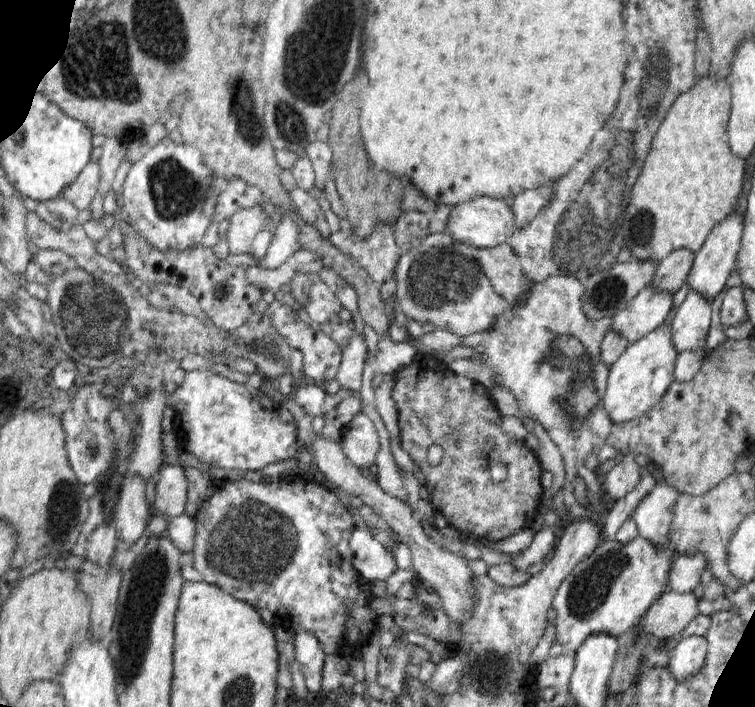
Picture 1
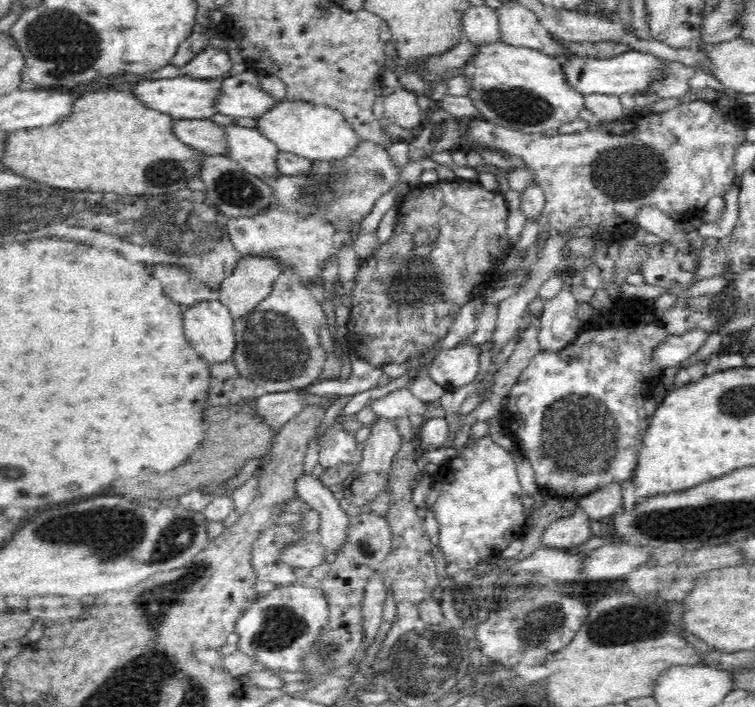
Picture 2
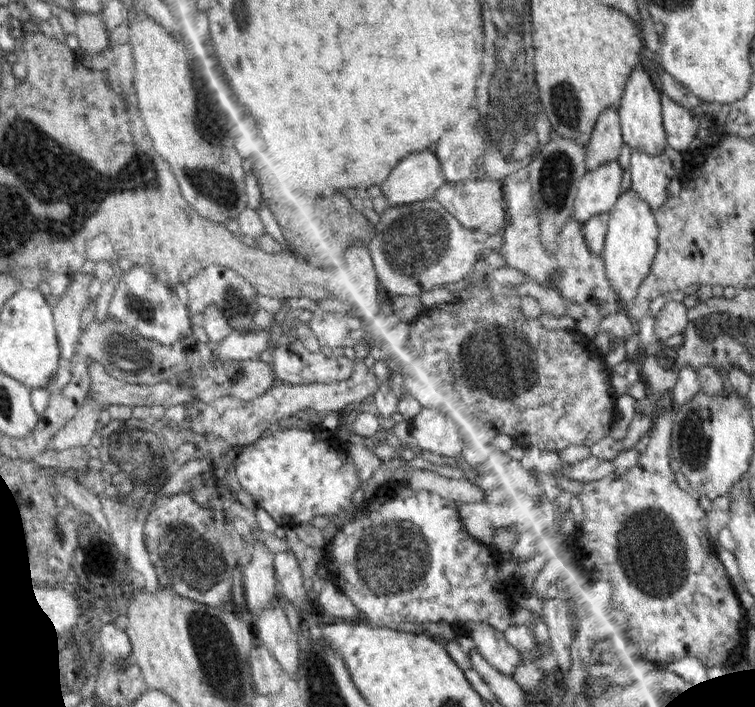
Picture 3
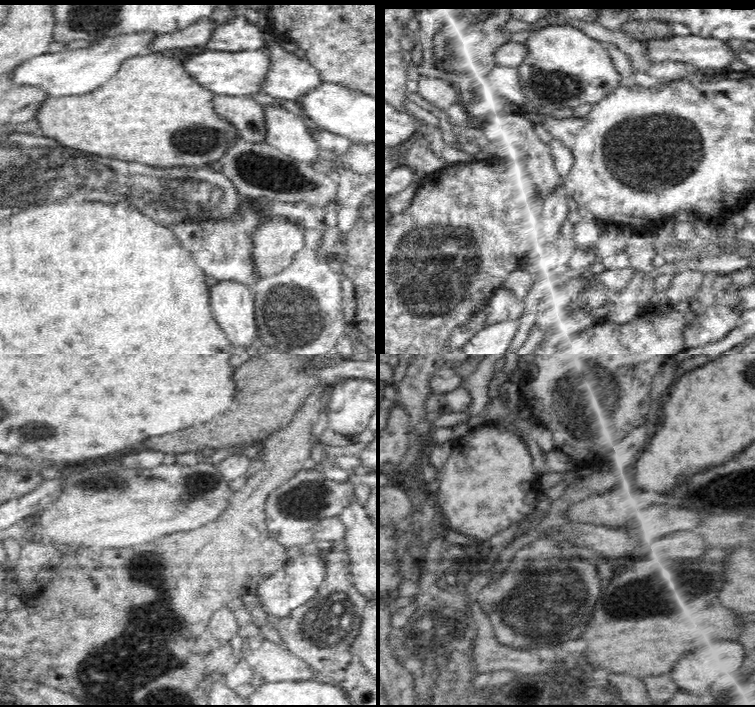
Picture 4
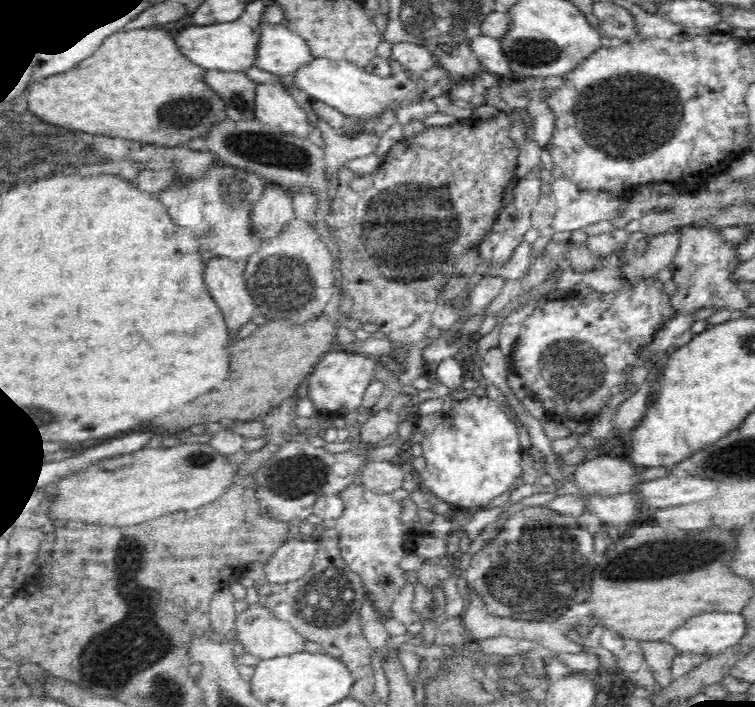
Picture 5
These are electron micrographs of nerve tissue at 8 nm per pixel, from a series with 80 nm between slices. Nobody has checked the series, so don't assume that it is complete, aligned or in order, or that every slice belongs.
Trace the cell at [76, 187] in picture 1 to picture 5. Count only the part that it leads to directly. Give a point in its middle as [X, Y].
[262, 634]

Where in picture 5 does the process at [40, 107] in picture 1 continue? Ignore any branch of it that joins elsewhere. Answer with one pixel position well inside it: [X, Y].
[299, 684]

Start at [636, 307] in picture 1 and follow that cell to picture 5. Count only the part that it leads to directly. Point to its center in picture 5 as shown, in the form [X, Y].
[276, 107]

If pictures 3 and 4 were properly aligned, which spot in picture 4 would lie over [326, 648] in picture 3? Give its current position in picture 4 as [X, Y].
[661, 483]

